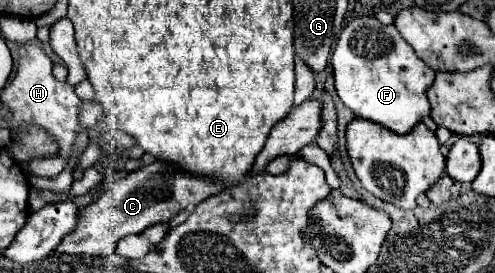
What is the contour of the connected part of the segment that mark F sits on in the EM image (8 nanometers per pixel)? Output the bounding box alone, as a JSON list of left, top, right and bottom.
[332,16,436,134]

